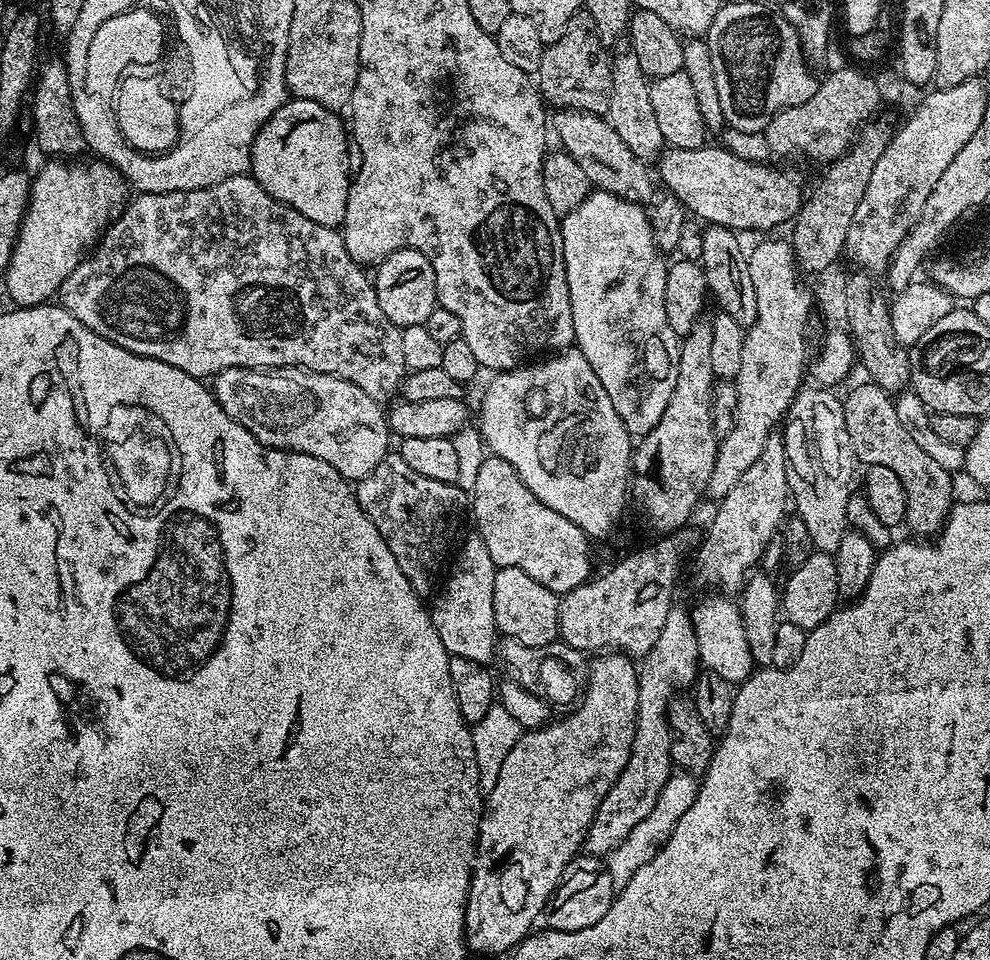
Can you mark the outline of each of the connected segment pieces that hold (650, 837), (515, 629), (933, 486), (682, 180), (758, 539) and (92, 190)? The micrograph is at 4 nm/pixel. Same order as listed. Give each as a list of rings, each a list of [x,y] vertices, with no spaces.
[[[677,771],[669,777],[666,784],[662,786],[662,794],[658,794],[658,802],[654,802],[654,810],[650,810],[647,818],[638,822],[638,826],[634,826],[634,830],[630,830],[626,838],[622,838],[619,846],[608,853],[606,863],[613,889],[624,888],[626,882],[630,882],[630,878],[634,878],[634,874],[638,874],[638,870],[642,870],[642,866],[646,866],[650,858],[654,858],[654,854],[662,850],[674,826],[678,824],[678,818],[682,818],[682,814],[686,814],[686,810],[690,810],[690,806],[695,802],[697,787],[697,777],[690,776],[687,772]]]
[[[497,568],[494,574],[494,622],[501,637],[522,642],[522,646],[546,648],[557,639],[559,609],[560,596],[546,590],[542,582],[534,582],[530,574],[517,568]]]
[[[863,383],[854,385],[849,390],[848,397],[845,395],[842,400],[844,425],[846,434],[850,434],[852,453],[861,465],[886,466],[886,470],[892,470],[898,476],[906,498],[906,528],[909,528],[916,538],[935,537],[944,527],[944,521],[954,507],[953,477],[906,434],[905,427],[898,422],[893,397],[883,392],[877,384]]]
[[[705,146],[703,148],[674,148],[669,147],[667,151],[661,155],[658,161],[658,167],[660,167],[660,180],[665,184],[667,191],[671,195],[677,196],[680,199],[680,203],[684,205],[685,209],[689,213],[692,212],[701,221],[708,224],[721,224],[724,228],[730,228],[733,230],[741,230],[740,228],[772,228],[775,224],[780,224],[783,220],[791,221],[795,217],[796,213],[800,210],[802,203],[802,192],[800,196],[800,176],[796,172],[787,172],[784,168],[767,168],[769,165],[764,162],[757,162],[754,160],[743,160],[734,155],[733,152],[728,151],[723,146],[717,146],[717,148],[711,148],[711,146]]]
[[[773,434],[766,438],[762,454],[754,458],[750,470],[734,482],[726,495],[719,497],[717,504],[720,505],[712,516],[712,525],[696,552],[696,572],[706,583],[716,587],[713,589],[724,594],[739,593],[745,580],[757,567],[755,564],[763,558],[772,535],[777,535],[785,519],[784,507],[790,504],[788,476],[784,437]]]
[[[52,158],[44,163],[48,164],[41,166],[40,173],[38,173],[37,176],[33,175],[31,177],[30,191],[28,193],[28,208],[24,211],[24,221],[20,224],[20,232],[16,236],[16,245],[12,251],[8,269],[2,274],[2,280],[4,280],[5,286],[8,287],[8,296],[13,300],[11,303],[16,306],[31,306],[51,301],[53,297],[59,293],[62,282],[66,282],[66,278],[80,265],[80,261],[84,259],[89,249],[99,241],[109,221],[124,211],[126,207],[125,200],[130,192],[130,185],[128,181],[124,179],[123,174],[119,172],[115,166],[99,158],[92,158],[89,164],[76,164],[80,162],[69,162],[64,158]]]

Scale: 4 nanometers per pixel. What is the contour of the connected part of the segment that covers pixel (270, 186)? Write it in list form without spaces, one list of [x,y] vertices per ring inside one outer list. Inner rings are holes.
[[[289,98],[278,109],[273,116],[264,123],[258,131],[252,143],[252,159],[250,161],[250,175],[262,186],[262,190],[266,190],[266,194],[270,194],[278,202],[282,202],[286,206],[290,206],[294,210],[298,210],[298,214],[302,214],[306,218],[310,218],[310,222],[318,222],[327,228],[339,229],[344,223],[344,215],[346,214],[346,202],[348,201],[348,189],[350,187],[350,168],[348,172],[348,148],[350,152],[350,136],[346,131],[346,124],[339,120],[337,113],[331,108],[323,108],[318,106],[318,102],[310,102],[309,100],[298,100]]]

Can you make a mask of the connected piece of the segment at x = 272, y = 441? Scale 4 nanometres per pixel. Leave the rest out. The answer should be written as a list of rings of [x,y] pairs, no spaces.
[[[227,368],[216,373],[210,384],[210,391],[222,406],[224,413],[230,418],[234,418],[234,422],[241,424],[259,444],[264,444],[267,448],[283,448],[285,452],[310,454],[314,458],[334,466],[334,470],[338,470],[338,474],[349,482],[358,482],[362,478],[366,478],[366,474],[370,474],[370,470],[374,470],[374,466],[378,466],[378,462],[382,462],[382,458],[387,456],[390,451],[390,445],[388,445],[390,433],[385,409],[374,398],[370,398],[370,394],[366,394],[366,390],[358,390],[358,386],[354,386],[337,376],[311,372],[308,368],[273,368],[271,370],[263,368]]]

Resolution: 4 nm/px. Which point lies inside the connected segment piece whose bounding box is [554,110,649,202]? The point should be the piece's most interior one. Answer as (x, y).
(610, 166)

